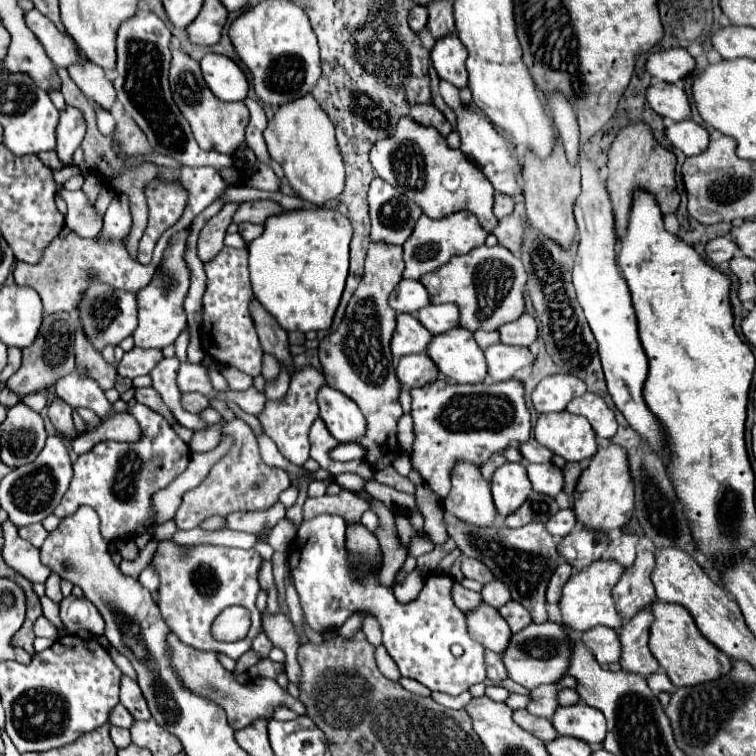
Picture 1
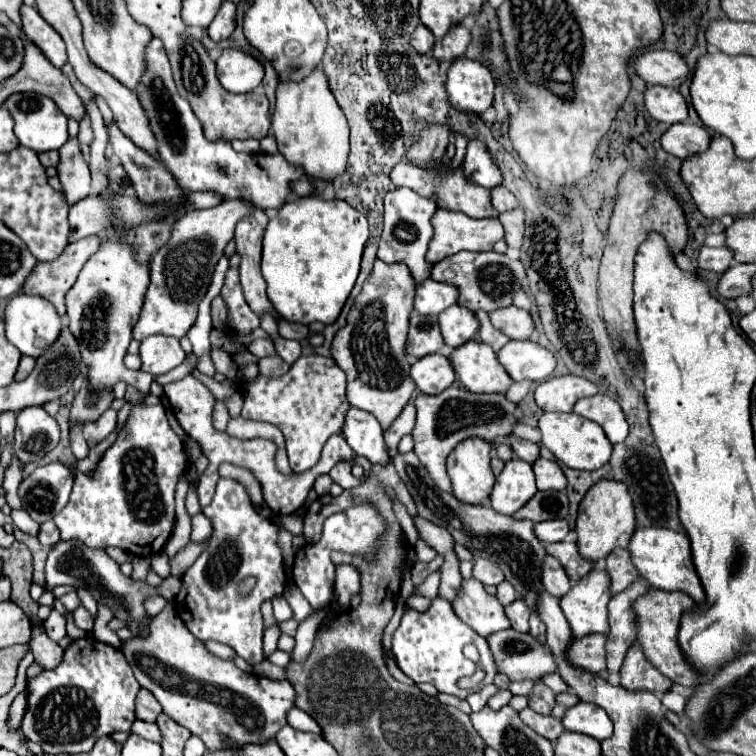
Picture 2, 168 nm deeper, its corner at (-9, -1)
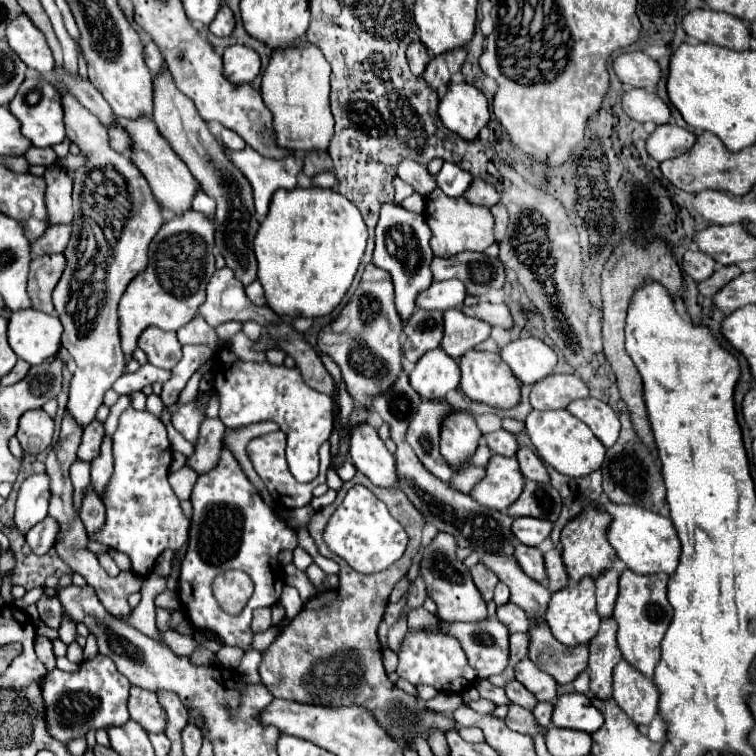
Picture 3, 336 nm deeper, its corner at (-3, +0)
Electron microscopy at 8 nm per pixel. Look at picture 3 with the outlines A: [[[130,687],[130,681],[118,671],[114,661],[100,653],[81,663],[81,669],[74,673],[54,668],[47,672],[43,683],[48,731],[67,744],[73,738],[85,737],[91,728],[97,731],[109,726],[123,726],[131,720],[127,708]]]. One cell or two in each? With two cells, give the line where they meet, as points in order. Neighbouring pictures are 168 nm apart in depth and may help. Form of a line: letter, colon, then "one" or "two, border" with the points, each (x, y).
A: one

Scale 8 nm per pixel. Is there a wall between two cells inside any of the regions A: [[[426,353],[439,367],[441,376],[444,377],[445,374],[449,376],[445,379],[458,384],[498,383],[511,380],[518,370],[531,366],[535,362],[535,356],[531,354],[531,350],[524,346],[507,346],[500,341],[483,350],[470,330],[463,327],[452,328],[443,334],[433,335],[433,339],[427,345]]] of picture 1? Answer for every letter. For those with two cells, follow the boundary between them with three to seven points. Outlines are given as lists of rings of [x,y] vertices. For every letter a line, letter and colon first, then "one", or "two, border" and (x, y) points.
A: two, border (484, 350), (483, 355), (489, 381)

